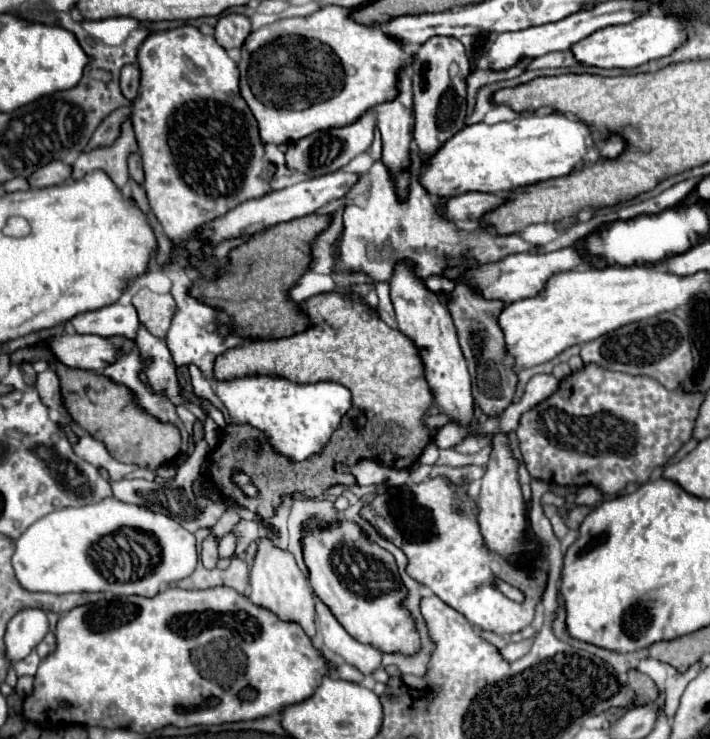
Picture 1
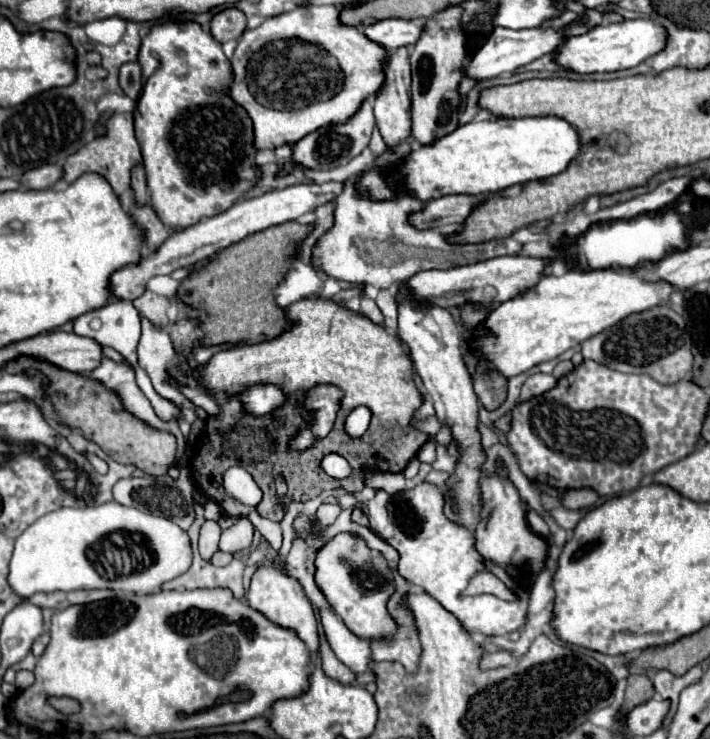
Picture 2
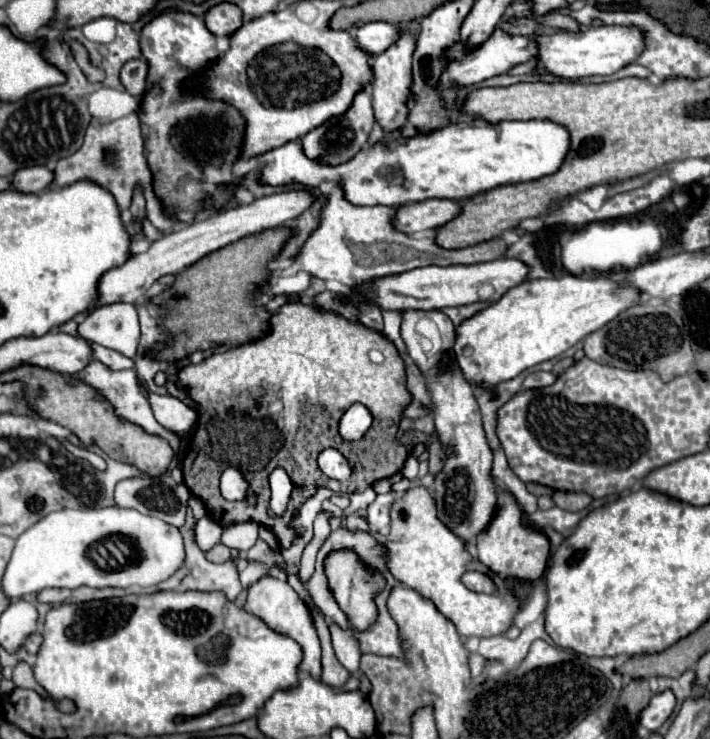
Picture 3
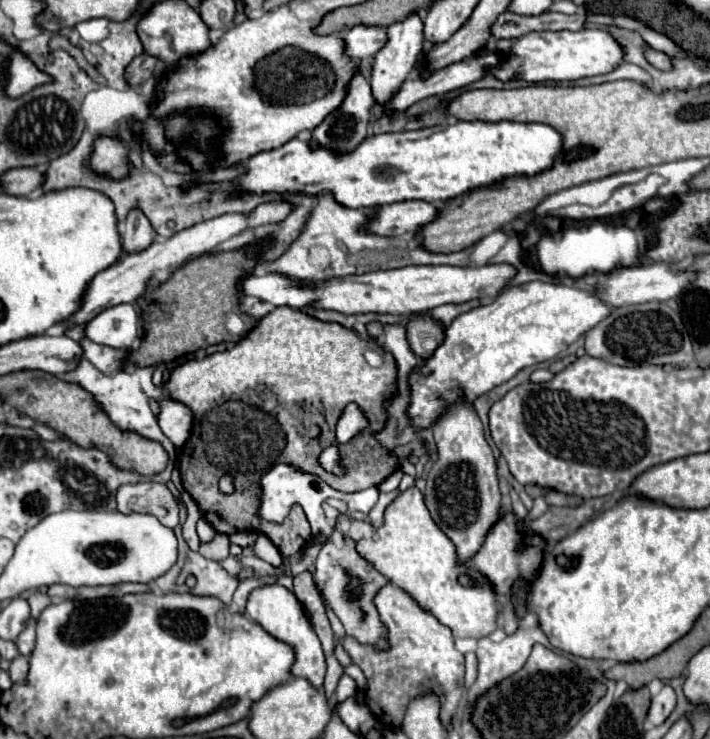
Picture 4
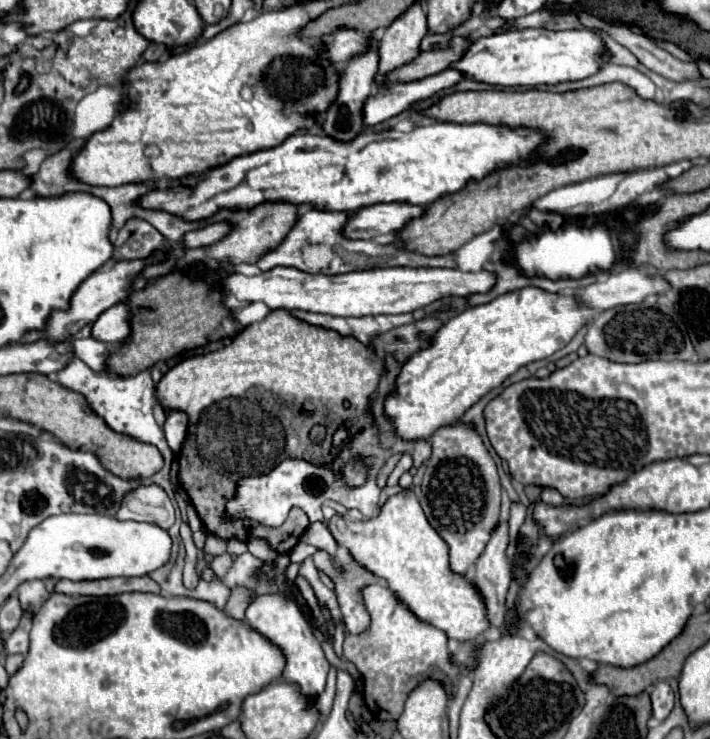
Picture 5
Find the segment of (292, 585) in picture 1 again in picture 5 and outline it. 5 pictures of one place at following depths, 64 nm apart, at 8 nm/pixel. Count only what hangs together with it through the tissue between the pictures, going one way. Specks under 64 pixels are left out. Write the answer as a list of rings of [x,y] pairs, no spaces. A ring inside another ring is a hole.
[[[282,592],[256,596],[250,602],[250,606],[246,608],[246,622],[254,630],[264,634],[270,642],[274,642],[276,646],[282,648],[282,652],[286,656],[286,668],[284,668],[284,676],[282,676],[284,680],[300,684],[300,690],[312,698],[316,698],[324,690],[330,664],[324,656],[324,650],[322,650],[310,622],[306,620],[306,616],[302,614],[302,610],[298,608],[298,604],[292,598],[288,598]]]

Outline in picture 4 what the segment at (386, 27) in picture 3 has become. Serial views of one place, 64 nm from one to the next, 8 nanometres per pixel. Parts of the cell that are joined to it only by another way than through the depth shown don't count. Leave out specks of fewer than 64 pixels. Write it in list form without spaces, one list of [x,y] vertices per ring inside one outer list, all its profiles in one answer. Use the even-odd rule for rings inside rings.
[[[354,26],[340,34],[346,42],[348,56],[356,58],[366,79],[370,82],[371,70],[376,52],[386,44],[384,26]]]

